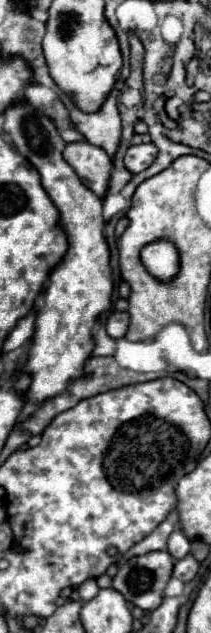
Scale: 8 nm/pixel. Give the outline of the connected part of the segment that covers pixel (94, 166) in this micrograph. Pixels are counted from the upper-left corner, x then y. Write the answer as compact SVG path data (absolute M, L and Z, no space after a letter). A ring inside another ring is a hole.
M86 140L70 142L64 148L64 160L76 170L84 186L88 186L96 196L102 198L108 192L112 160L102 148Z

